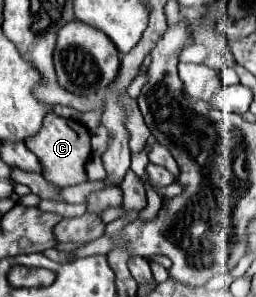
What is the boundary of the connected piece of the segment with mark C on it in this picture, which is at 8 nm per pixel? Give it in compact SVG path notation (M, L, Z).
M51 111L45 115L41 129L35 135L27 137L25 145L31 153L37 155L37 159L41 163L43 179L55 183L57 187L67 187L67 185L77 185L77 183L87 181L85 161L91 153L91 145L89 145L87 129L83 125L79 125L77 121L63 119Z

